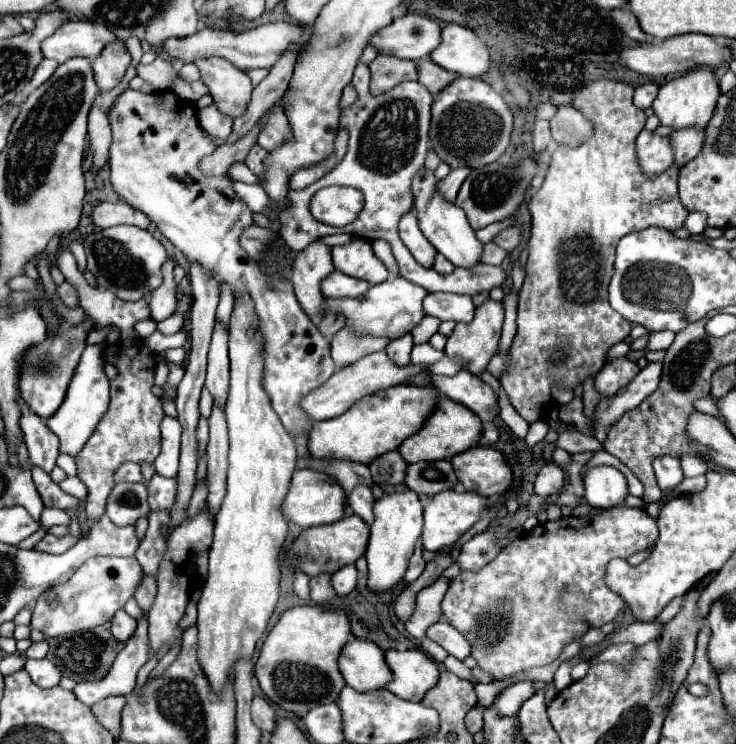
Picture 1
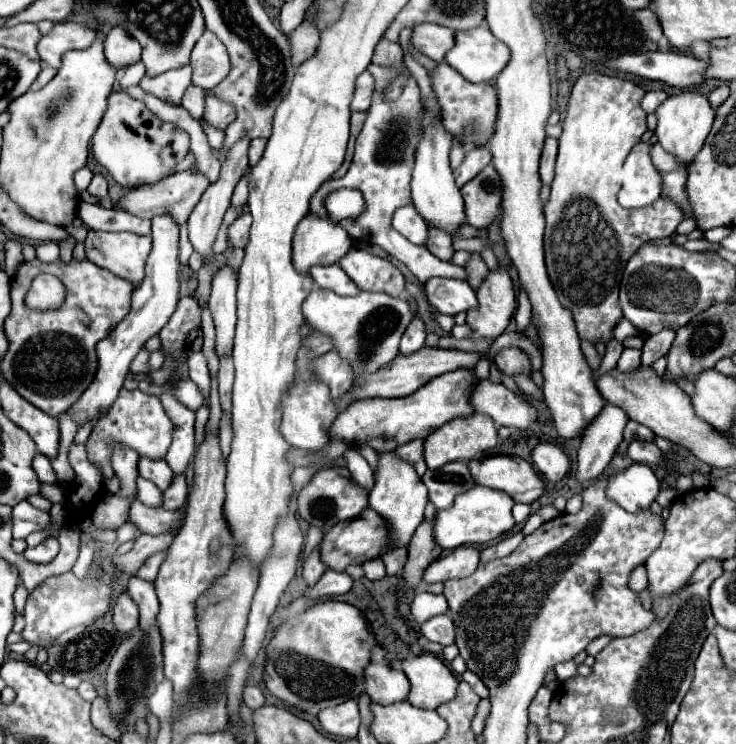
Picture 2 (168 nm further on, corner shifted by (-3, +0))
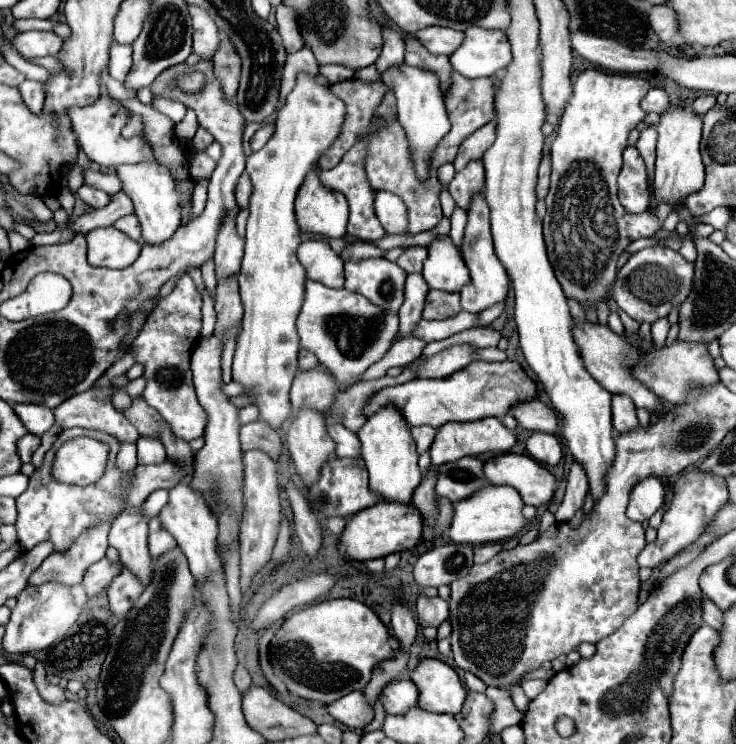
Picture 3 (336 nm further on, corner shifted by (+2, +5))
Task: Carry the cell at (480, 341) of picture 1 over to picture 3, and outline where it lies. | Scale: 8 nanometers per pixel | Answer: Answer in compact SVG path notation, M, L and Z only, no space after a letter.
M483 192L475 194L467 208L467 226L465 226L465 236L463 236L463 244L461 244L461 254L463 254L463 260L465 260L465 264L469 268L469 276L471 276L469 284L461 288L463 310L479 312L479 310L491 308L497 302L503 302L509 292L509 276L493 250L493 238L491 238L491 228L489 228L489 206L485 202Z

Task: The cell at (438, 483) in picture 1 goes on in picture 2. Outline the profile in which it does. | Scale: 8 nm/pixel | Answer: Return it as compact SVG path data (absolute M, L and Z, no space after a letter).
M456 461L456 463L448 463L440 469L434 471L426 471L422 475L424 485L428 487L430 493L430 501L434 503L436 509L448 509L454 505L454 497L466 489L474 487L474 479L468 473L466 463Z

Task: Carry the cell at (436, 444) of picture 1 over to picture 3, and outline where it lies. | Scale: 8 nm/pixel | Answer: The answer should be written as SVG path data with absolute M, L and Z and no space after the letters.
M483 418L483 420L475 420L475 422L447 422L437 430L435 442L429 450L431 454L431 462L433 466L441 466L447 462L455 462L463 456L479 456L485 452L509 452L515 446L517 438L513 434L513 430L505 428L503 422L499 418Z

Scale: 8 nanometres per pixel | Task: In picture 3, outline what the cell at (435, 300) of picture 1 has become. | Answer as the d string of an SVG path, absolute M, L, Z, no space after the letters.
M435 236L427 250L429 256L423 266L423 278L429 288L459 292L469 282L469 270L451 236Z

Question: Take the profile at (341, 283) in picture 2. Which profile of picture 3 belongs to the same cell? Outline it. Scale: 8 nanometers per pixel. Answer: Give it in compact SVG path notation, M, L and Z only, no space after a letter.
M303 240L297 250L299 262L305 268L307 278L321 282L329 288L343 288L343 260L323 240Z

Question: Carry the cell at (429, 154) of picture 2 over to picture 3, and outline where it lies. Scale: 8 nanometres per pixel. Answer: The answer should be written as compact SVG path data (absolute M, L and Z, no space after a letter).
M399 64L395 68L387 68L387 72L381 74L381 80L385 86L393 90L393 96L397 100L399 122L405 128L407 138L411 142L415 170L421 178L425 178L429 174L429 158L431 158L431 152L435 150L435 144L449 132L449 118L445 112L439 78L431 70L411 68L409 64Z

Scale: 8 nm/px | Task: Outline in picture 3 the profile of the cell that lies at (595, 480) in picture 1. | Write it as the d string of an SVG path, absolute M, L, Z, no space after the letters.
M649 476L649 478L641 480L633 488L631 500L629 500L629 508L627 508L627 516L631 520L635 520L635 522L645 522L663 504L665 504L665 486L661 484L659 478Z

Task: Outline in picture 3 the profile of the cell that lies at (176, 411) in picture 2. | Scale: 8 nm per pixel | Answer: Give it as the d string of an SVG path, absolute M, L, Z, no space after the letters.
M183 276L175 290L159 302L159 308L151 312L147 324L141 328L139 336L133 340L135 362L143 364L143 378L147 386L143 390L143 400L155 408L163 420L173 428L173 434L183 440L193 440L203 436L203 426L207 424L207 414L197 402L193 380L191 380L191 350L199 338L201 330L201 294L191 276Z

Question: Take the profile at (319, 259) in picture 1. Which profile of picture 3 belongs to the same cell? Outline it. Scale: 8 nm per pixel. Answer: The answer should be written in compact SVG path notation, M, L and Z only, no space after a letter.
M313 168L295 200L295 214L301 232L315 232L341 238L347 226L349 206L341 192L327 188L319 180L319 168Z

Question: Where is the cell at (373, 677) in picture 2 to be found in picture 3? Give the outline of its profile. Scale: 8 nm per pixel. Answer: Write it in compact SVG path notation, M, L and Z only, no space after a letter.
M399 680L383 690L381 700L387 714L403 714L409 712L413 706L417 706L419 690L411 680Z

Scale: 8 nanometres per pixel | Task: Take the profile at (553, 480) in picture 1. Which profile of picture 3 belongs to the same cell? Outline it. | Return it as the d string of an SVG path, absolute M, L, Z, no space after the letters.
M533 432L527 438L527 452L533 460L545 466L555 466L563 456L559 438L555 434L545 434L545 432Z

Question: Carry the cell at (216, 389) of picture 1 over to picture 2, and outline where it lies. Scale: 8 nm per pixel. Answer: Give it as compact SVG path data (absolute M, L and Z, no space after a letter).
M222 267L212 281L208 309L216 327L216 355L230 357L236 327L236 275Z

